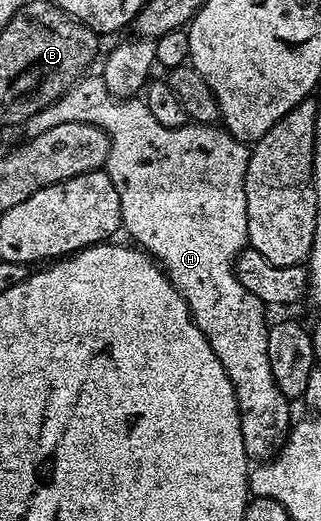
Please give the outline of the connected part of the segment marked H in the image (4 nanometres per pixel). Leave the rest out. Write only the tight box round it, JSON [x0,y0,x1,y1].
[24,76,292,459]

